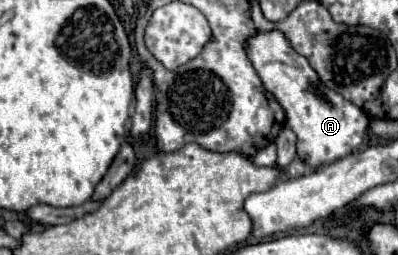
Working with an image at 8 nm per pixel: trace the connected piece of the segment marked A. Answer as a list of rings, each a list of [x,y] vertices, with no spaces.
[[[280,29],[256,31],[256,35],[252,35],[252,39],[246,43],[246,55],[262,79],[264,89],[272,91],[272,95],[276,95],[278,103],[284,107],[286,125],[298,137],[296,149],[304,163],[312,167],[328,165],[360,147],[370,123],[366,113],[354,103],[348,103],[330,87],[324,87],[308,59],[304,59],[304,55],[300,55],[288,43],[288,37]]]

